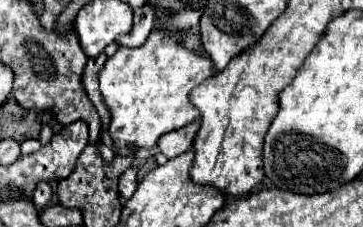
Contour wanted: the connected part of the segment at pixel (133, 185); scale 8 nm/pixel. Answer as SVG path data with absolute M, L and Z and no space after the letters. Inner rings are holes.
M129 168L129 172L126 172L127 175L121 175L119 179L119 193L120 195L129 200L134 194L137 188L137 171L133 168ZM129 176L129 183L126 183L125 179Z

